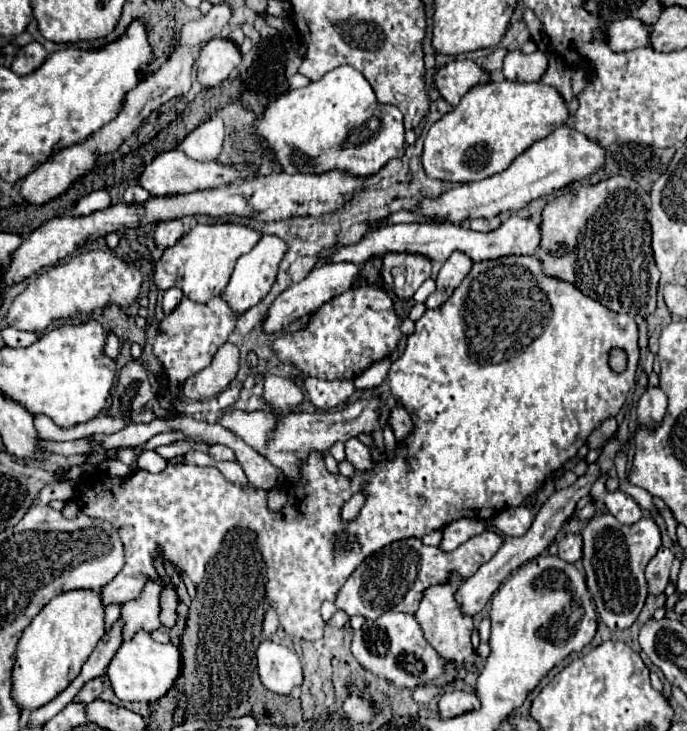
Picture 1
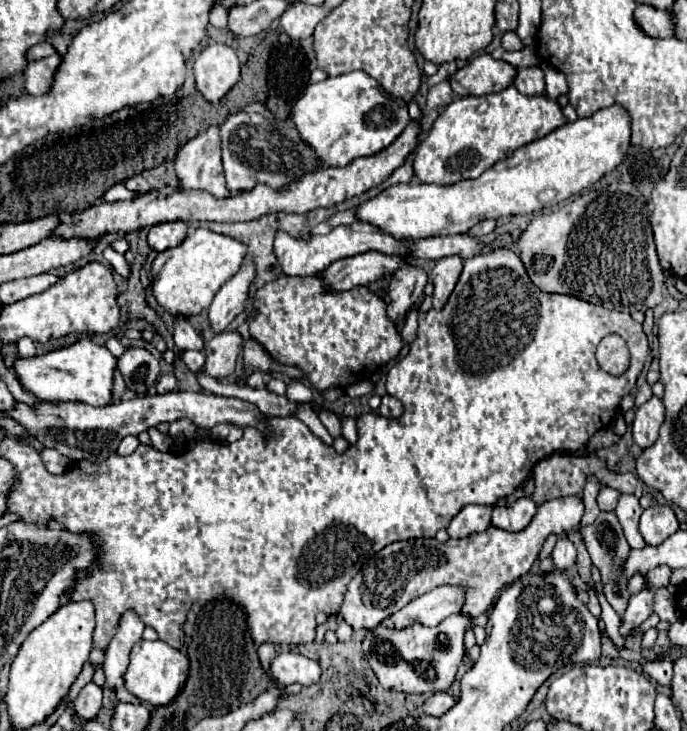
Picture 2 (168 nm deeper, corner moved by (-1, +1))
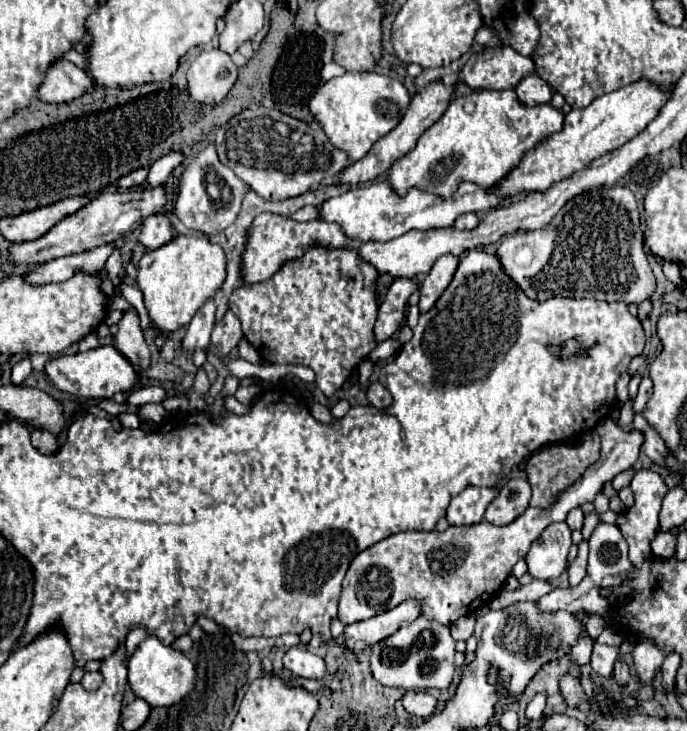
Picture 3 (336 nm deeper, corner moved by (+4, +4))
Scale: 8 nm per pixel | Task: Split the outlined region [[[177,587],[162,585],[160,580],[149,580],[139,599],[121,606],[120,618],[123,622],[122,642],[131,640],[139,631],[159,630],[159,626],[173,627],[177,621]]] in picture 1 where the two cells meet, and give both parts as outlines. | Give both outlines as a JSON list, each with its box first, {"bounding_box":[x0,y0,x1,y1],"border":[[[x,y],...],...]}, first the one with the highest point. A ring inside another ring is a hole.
[{"bounding_box":[121,580,161,642],"border":[[[149,580],[139,599],[129,601],[121,606],[122,642],[131,640],[139,631],[146,631],[146,633],[151,634],[152,631],[159,630],[159,595],[161,589],[160,580]]]},{"bounding_box":[159,585,179,627],"border":[[[162,585],[161,593],[159,595],[160,604],[160,626],[173,627],[177,621],[177,605],[179,605],[179,597],[177,596],[177,587],[171,585]]]}]

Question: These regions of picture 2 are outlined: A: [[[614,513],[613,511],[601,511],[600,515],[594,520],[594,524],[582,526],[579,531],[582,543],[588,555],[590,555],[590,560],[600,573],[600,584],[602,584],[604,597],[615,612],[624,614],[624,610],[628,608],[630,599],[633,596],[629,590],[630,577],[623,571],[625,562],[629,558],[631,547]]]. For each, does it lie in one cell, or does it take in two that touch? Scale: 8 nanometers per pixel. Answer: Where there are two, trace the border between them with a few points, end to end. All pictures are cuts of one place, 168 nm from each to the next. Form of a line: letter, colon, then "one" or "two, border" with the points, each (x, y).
A: one

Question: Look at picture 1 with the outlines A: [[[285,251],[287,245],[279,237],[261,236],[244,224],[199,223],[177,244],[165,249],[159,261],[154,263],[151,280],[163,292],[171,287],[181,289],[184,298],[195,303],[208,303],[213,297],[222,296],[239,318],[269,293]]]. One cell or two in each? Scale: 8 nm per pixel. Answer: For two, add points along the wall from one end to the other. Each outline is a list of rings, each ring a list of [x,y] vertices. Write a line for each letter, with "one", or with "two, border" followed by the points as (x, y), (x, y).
A: two, border (261, 236), (236, 261), (228, 281), (221, 292), (222, 295)

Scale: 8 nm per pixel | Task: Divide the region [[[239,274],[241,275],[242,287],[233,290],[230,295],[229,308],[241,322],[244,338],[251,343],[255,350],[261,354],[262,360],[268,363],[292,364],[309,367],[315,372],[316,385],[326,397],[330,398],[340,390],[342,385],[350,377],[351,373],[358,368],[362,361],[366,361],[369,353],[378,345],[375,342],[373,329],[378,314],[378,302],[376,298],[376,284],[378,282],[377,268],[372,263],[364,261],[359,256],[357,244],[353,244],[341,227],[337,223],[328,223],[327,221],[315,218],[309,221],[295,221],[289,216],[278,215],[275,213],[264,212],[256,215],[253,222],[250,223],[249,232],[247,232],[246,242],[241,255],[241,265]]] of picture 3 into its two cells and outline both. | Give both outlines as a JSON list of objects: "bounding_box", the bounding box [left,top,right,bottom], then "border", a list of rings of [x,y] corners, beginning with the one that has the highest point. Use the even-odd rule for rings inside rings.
[{"bounding_box":[239,212,353,286],"border":[[[270,212],[256,215],[253,222],[250,223],[241,255],[239,274],[241,275],[242,286],[251,286],[270,279],[279,271],[282,263],[301,257],[313,245],[338,248],[353,245],[353,241],[343,233],[337,223],[328,223],[319,220],[319,218],[300,222],[289,216]]]},{"bounding_box":[228,244,380,398],"border":[[[357,244],[338,248],[330,248],[325,245],[313,245],[313,247],[307,249],[301,257],[282,263],[279,271],[277,271],[273,277],[270,277],[270,279],[260,281],[251,286],[238,287],[237,290],[233,290],[233,294],[230,295],[228,310],[231,310],[232,313],[239,318],[244,338],[247,339],[254,349],[261,354],[262,360],[265,360],[268,363],[292,364],[309,367],[315,372],[315,383],[319,390],[321,390],[326,397],[330,398],[336,394],[337,390],[340,390],[342,385],[346,383],[346,380],[350,377],[351,373],[358,368],[358,365],[362,363],[362,361],[366,361],[369,353],[371,353],[373,348],[378,345],[378,343],[375,342],[373,334],[379,306],[376,298],[376,284],[378,282],[378,277],[380,277],[380,273],[378,273],[377,268],[373,267],[372,263],[364,261],[362,257],[359,256]]]}]

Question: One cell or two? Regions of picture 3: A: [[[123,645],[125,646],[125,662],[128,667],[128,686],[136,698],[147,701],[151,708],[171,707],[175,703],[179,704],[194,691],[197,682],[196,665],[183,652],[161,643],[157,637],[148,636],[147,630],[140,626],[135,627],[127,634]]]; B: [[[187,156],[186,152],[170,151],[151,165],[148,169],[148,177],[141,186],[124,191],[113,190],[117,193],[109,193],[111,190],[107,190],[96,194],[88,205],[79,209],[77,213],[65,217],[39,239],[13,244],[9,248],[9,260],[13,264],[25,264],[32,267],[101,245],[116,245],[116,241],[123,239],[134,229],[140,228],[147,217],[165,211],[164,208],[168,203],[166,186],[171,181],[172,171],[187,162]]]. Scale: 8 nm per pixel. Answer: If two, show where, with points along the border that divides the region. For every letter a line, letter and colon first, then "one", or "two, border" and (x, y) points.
A: two, border (148, 636), (134, 649), (127, 662)
B: two, border (166, 185), (158, 184), (148, 188), (139, 186)

